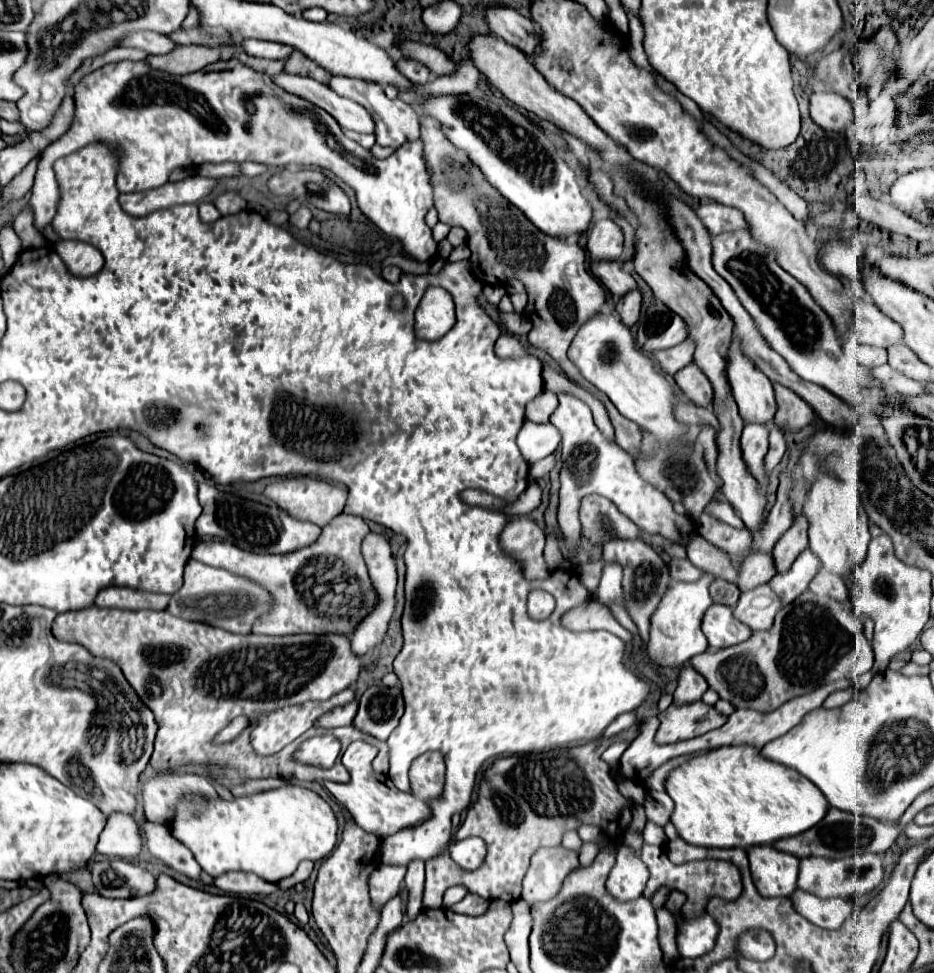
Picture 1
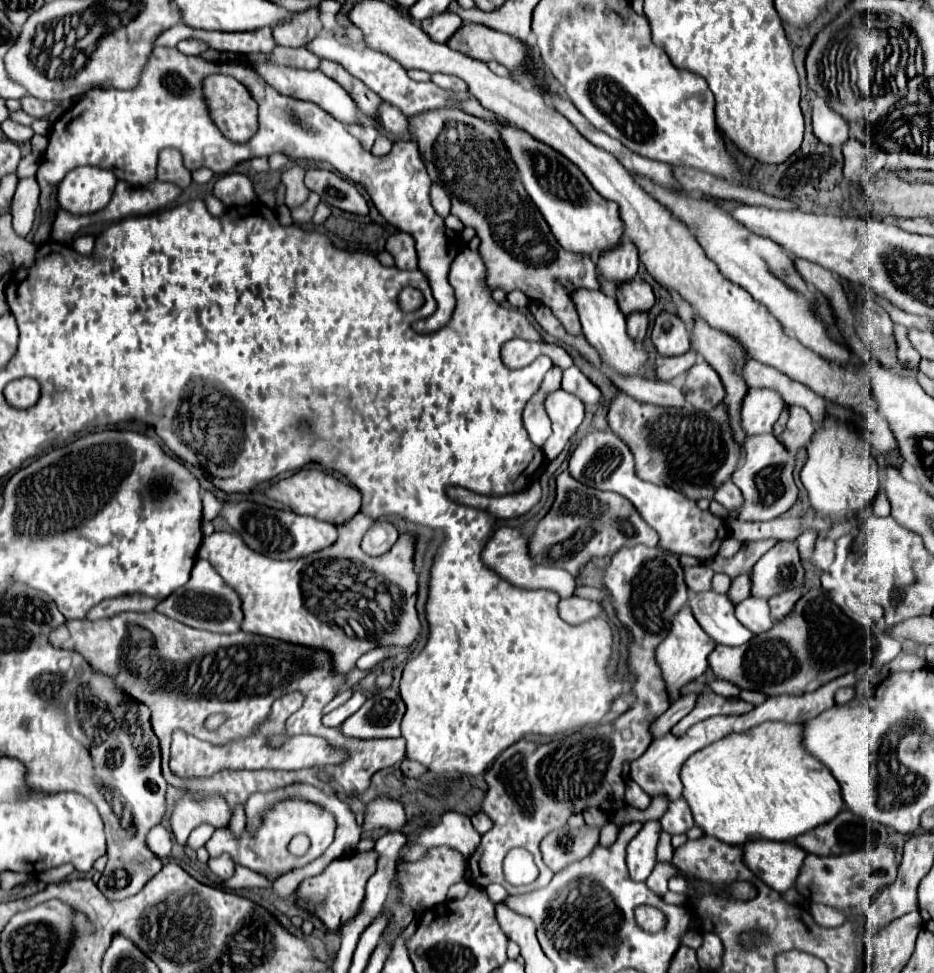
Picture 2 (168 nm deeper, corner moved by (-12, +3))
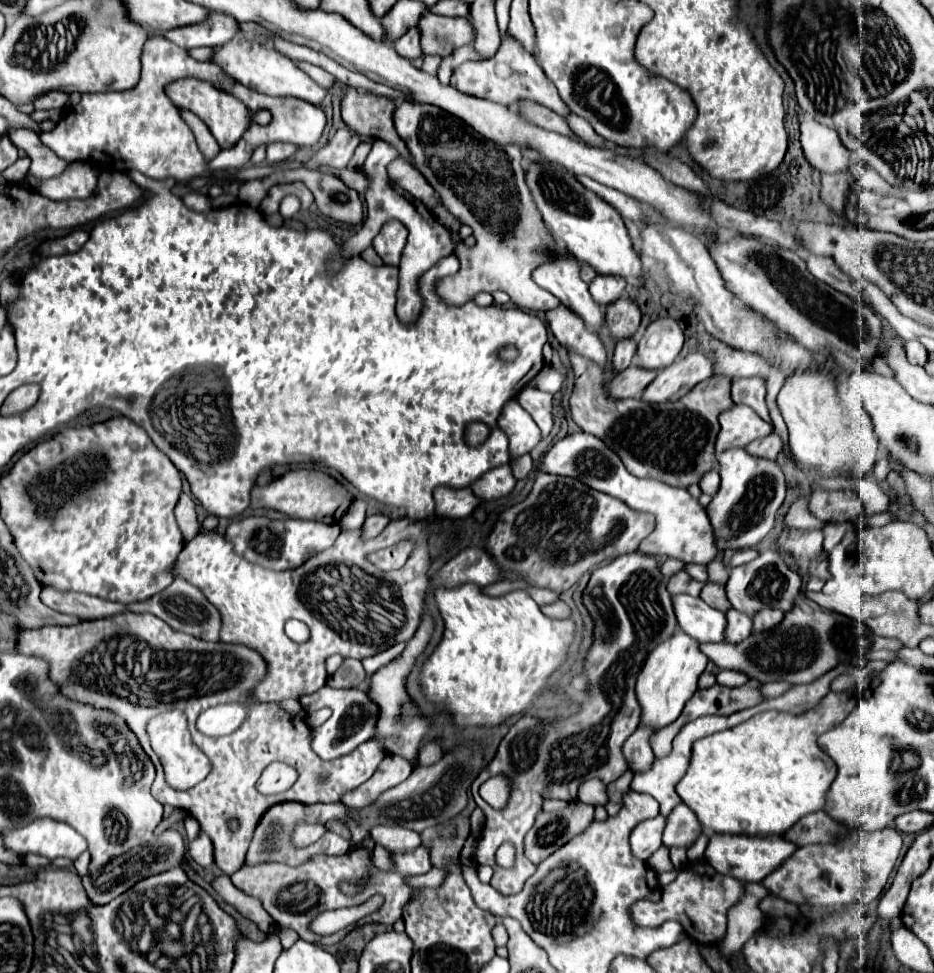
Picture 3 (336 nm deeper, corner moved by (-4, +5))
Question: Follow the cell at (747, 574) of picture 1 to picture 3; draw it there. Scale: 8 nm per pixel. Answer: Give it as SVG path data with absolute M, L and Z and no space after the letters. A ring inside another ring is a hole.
M706 583L704 589L702 589L702 593L700 593L700 597L704 599L704 603L708 603L710 607L714 607L714 609L718 609L718 611L724 611L724 613L732 607L732 605L728 603L728 599L726 599L724 587L720 587L720 585L716 585L716 583Z

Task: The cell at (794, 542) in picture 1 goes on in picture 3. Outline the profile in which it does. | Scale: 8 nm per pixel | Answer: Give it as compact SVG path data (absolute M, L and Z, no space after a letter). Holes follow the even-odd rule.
M768 549L760 553L754 561L734 567L730 571L730 579L726 583L726 597L736 611L744 611L746 615L756 615L762 607L774 607L780 611L790 611L794 607L794 599L800 595L802 579L796 571L792 571L786 561L778 555L776 549Z

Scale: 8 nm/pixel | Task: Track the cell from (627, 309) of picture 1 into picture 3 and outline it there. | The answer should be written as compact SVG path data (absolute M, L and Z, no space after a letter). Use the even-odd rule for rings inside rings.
M634 339L618 341L616 349L614 349L614 355L612 355L612 361L610 361L610 373L616 375L616 373L624 371L632 363L634 353L636 353L636 341Z

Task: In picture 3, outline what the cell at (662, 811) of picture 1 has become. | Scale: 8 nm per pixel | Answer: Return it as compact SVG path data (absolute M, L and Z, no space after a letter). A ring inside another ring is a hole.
M684 803L674 807L668 815L668 825L664 829L664 845L688 849L700 835L702 825L698 823L698 817L690 811L690 807L686 807Z

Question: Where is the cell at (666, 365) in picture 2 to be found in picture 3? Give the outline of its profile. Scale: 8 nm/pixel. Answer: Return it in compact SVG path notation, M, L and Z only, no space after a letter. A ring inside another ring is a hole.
M630 365L626 371L612 377L612 381L606 385L606 393L612 399L626 399L634 397L638 399L644 391L644 387L656 377L656 371L642 371L636 365Z

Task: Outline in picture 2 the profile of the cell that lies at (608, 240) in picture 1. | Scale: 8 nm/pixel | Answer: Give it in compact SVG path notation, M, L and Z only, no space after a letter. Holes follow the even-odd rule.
M624 237L618 245L606 249L598 259L600 277L612 283L622 283L634 277L638 271L638 265L640 265L638 249L628 237Z

